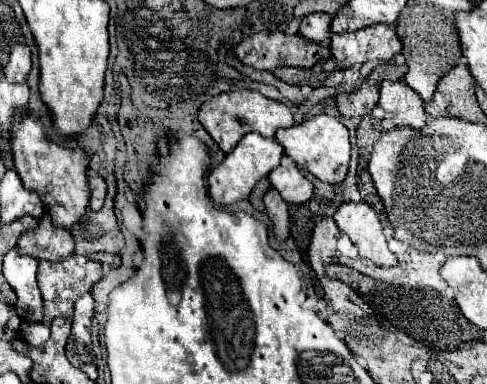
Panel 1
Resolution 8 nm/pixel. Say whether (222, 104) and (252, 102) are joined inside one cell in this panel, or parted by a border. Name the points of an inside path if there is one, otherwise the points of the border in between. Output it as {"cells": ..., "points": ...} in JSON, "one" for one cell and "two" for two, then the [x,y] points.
{"cells":"one","points":[[237,110]]}

